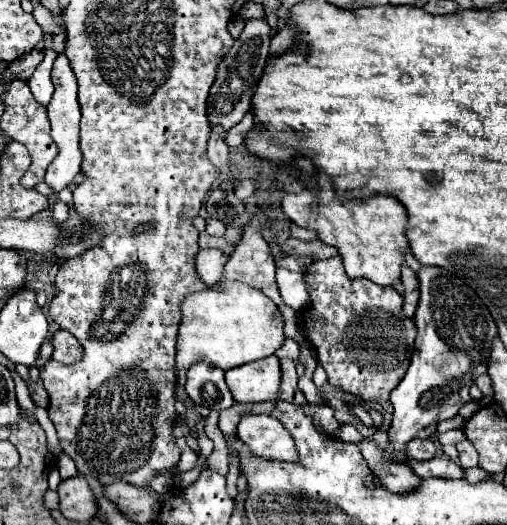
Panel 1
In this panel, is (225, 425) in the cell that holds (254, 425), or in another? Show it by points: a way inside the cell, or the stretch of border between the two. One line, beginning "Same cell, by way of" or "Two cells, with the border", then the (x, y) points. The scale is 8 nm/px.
Two cells, with the border (236, 438), (238, 424), (245, 415), (271, 415)

